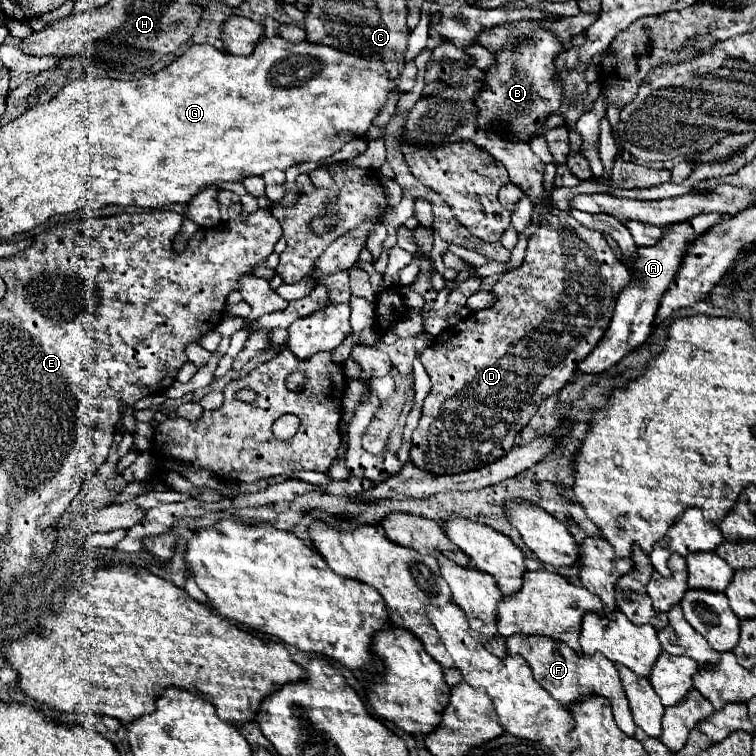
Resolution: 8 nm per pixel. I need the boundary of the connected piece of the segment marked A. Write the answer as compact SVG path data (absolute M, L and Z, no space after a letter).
M712 212L712 214L704 214L704 216L694 216L692 222L686 220L684 224L664 226L664 236L660 238L660 244L654 244L652 248L636 250L636 256L632 256L628 260L630 284L624 288L624 292L620 292L620 296L616 300L616 308L614 308L614 314L612 314L606 334L602 336L598 346L578 364L580 372L604 372L604 370L612 368L622 356L626 356L634 346L642 344L650 336L660 300L662 300L664 292L668 290L668 284L672 284L672 280L676 278L680 260L684 260L684 252L688 252L688 244L696 242L704 232L708 232L708 228L712 228L714 224L718 224L722 220L724 220L722 216L716 216Z

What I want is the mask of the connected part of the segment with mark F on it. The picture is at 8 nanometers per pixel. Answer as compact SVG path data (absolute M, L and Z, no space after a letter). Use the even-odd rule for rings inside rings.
M510 636L506 640L506 644L508 644L508 654L520 654L530 664L538 684L542 688L546 688L560 704L568 706L570 702L578 700L584 694L604 696L612 704L618 728L624 734L634 736L636 724L632 720L630 706L628 706L626 694L624 694L624 688L620 684L620 678L618 678L618 670L606 656L600 656L598 652L592 656L576 654L572 648L568 648L568 644L564 644L560 640L552 640L548 636Z

